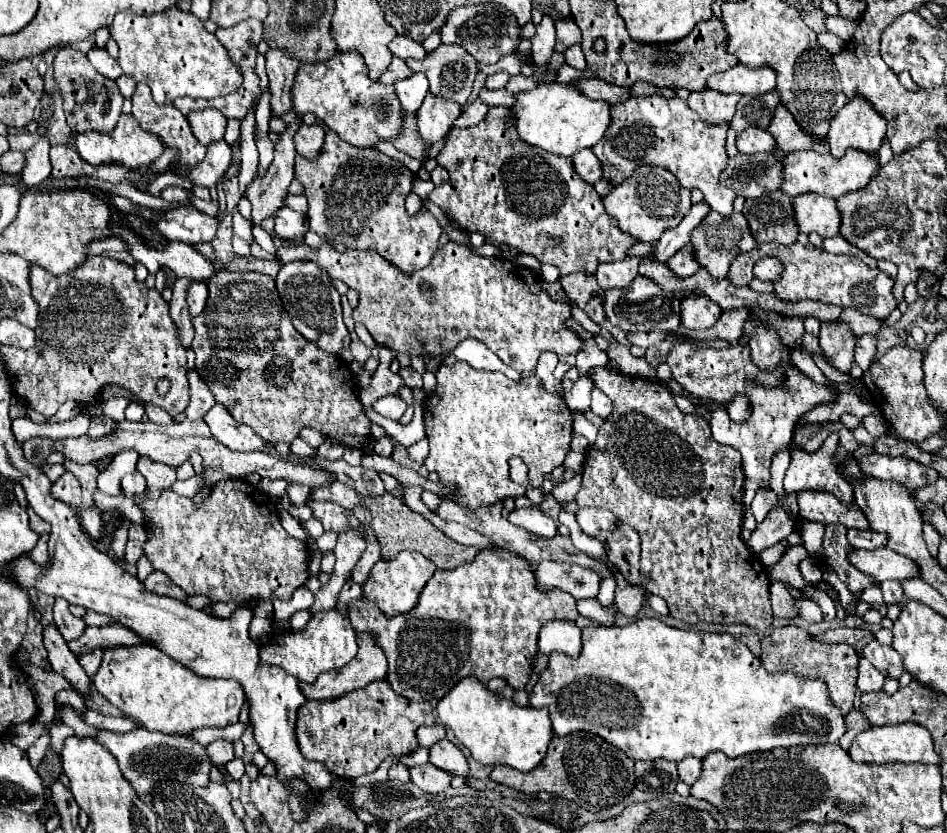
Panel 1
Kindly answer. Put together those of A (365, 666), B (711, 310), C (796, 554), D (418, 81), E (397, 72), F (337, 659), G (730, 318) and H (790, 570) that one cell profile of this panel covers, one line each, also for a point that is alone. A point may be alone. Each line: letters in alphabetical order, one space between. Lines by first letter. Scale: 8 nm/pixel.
A
B
C H
D
E
F
G

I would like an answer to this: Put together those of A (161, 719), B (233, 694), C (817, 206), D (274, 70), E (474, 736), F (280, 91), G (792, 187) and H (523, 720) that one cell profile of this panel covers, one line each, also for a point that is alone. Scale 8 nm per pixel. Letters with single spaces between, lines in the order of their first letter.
A B
C
D F
E H
G

